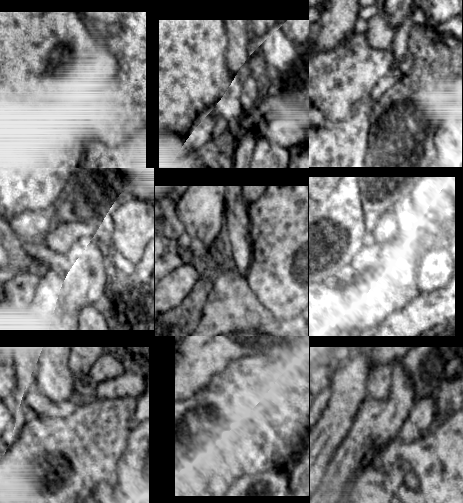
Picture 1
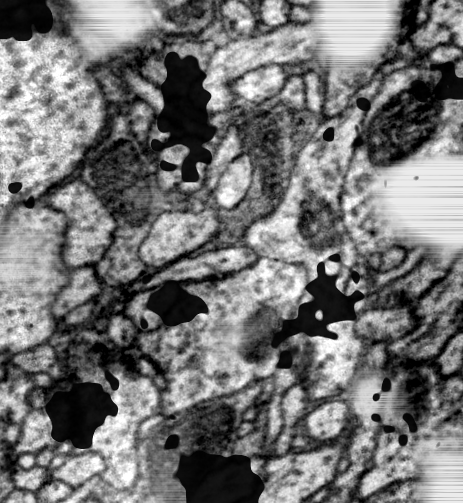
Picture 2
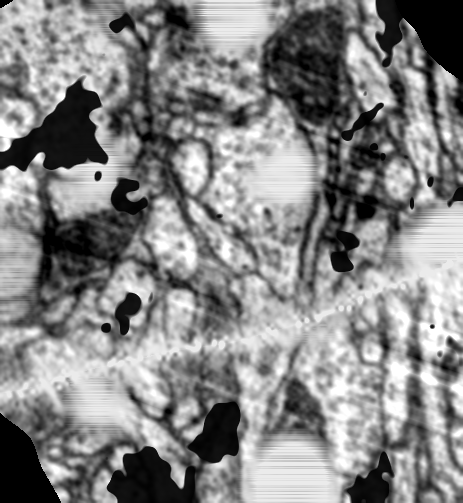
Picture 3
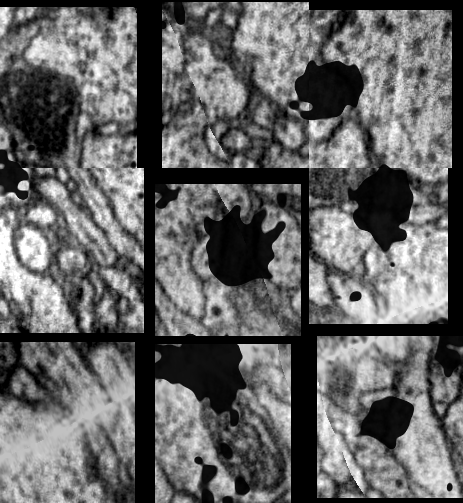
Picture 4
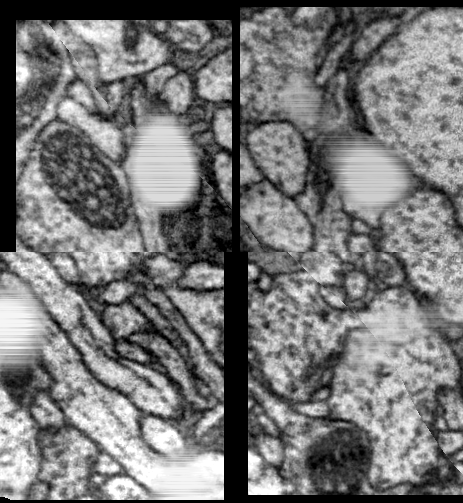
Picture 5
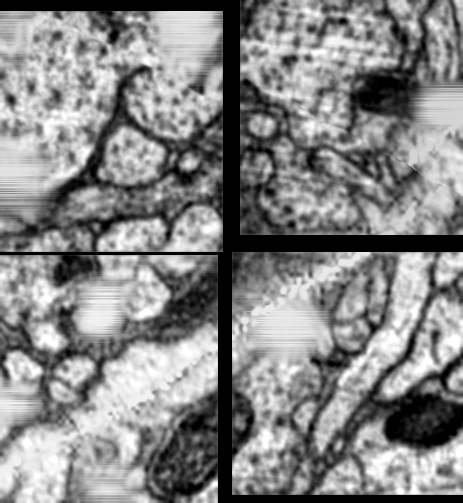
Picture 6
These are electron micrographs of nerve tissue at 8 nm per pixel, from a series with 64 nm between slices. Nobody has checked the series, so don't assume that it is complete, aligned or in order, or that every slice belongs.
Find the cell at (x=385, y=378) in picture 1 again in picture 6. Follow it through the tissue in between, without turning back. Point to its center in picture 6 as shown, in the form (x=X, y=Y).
(x=378, y=269)

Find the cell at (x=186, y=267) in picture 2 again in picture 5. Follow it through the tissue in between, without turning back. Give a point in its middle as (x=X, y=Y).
(x=200, y=276)

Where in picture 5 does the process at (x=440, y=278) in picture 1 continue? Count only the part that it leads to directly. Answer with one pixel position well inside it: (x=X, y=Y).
(x=161, y=436)

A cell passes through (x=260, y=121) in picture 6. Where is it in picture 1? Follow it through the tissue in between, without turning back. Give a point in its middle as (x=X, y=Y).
(x=286, y=132)

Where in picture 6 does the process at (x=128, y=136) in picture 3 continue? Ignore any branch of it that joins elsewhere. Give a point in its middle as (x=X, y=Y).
(x=189, y=162)

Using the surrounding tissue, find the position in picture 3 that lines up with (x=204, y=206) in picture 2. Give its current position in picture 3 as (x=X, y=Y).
(x=173, y=273)

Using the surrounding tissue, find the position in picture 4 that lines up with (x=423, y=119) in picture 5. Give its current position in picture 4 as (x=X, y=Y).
(x=416, y=125)

